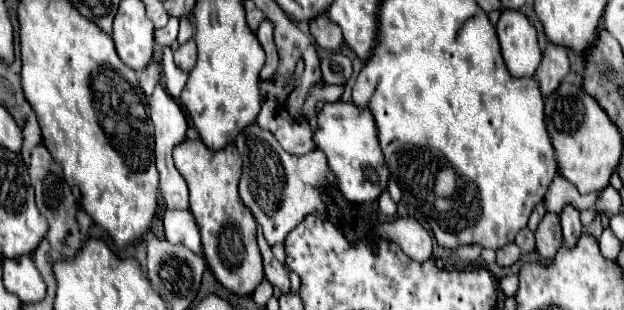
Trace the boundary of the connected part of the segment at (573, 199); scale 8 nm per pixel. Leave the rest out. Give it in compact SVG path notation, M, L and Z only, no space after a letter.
M559 173L555 175L547 195L545 195L545 209L553 213L561 213L565 205L573 205L577 209L587 209L597 200L597 193L593 195L581 195L567 179L563 179Z

